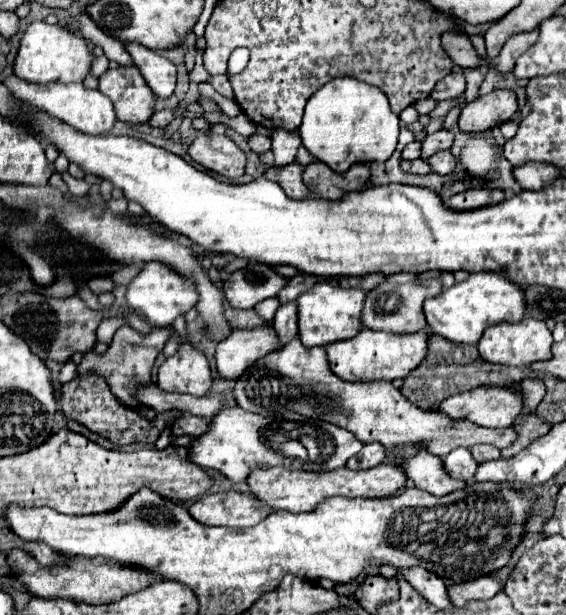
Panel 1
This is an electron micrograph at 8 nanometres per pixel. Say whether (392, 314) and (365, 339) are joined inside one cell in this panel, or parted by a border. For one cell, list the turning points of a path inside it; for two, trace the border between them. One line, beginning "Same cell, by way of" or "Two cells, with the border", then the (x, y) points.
Two cells, with the border (363, 327), (370, 330), (398, 334), (421, 332), (422, 330), (428, 328)

